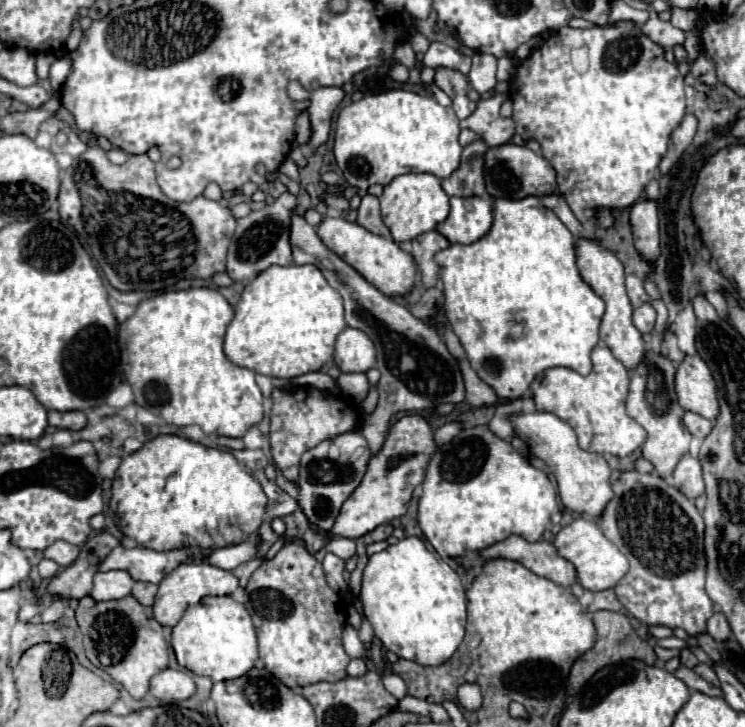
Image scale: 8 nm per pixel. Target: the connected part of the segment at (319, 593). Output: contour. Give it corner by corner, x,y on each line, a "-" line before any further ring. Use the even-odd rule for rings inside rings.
300,538
286,540
284,548
252,574
246,586
246,608
254,620
258,634
260,660
266,670
274,674
282,684
292,690
300,690
316,682
338,682
346,678
346,666
350,662
342,648
342,630
346,626
346,608
342,606
340,594
336,594
324,576
322,564
308,554
306,544

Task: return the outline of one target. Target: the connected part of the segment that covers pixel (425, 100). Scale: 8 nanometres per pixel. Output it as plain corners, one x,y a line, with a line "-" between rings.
406,89
367,93
358,102
340,110
334,134
334,156
346,184
358,190
368,190
372,184
386,186
396,176
406,172
428,172
436,178
448,178
458,168
462,154
462,146
458,142
458,122
460,120
454,110
438,104
432,95
420,95

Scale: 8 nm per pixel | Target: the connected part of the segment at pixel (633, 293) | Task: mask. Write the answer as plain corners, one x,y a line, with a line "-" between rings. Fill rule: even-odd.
626,276
626,290
628,290
628,296
630,296
630,302
634,308
642,306
644,302
648,302
648,294
644,290
644,282
636,276

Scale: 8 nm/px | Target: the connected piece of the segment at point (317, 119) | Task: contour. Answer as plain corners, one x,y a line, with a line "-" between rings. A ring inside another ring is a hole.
326,86
310,92
310,108
308,108
312,122
312,138
308,142
310,150
314,150
316,146
328,140
332,114
342,102
342,98
344,98
344,90
340,86

